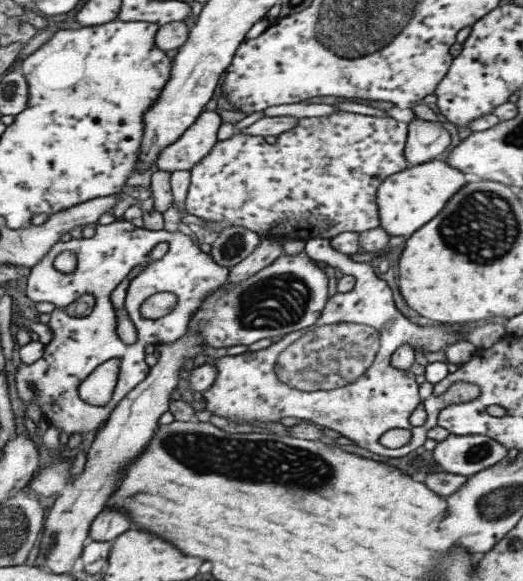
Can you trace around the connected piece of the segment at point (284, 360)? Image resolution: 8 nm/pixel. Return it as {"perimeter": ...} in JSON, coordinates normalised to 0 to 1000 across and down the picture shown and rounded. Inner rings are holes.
{"perimeter":[[[591,410],[581,418],[583,422],[579,423],[579,432],[585,435],[589,444],[600,449],[612,448],[621,451],[627,458],[635,458],[635,461],[646,461],[646,465],[650,465],[650,468],[654,468],[658,473],[677,477],[677,494],[673,494],[673,499],[663,501],[662,504],[642,504],[633,513],[627,513],[627,516],[623,516],[623,523],[618,527],[612,544],[608,544],[608,549],[602,554],[602,559],[595,561],[591,566],[574,566],[553,571],[551,575],[541,577],[535,585],[522,589],[511,599],[493,602],[491,606],[472,604],[465,609],[455,609],[455,613],[432,611],[424,616],[409,620],[405,628],[409,628],[411,635],[415,637],[413,647],[405,664],[402,664],[398,671],[390,671],[386,675],[390,702],[398,709],[409,713],[409,716],[417,716],[417,719],[432,719],[432,723],[440,723],[440,726],[474,726],[474,730],[486,730],[488,725],[535,730],[535,723],[539,719],[568,719],[577,726],[587,726],[595,728],[597,731],[608,731],[616,737],[639,740],[639,744],[646,744],[650,750],[658,750],[658,754],[673,757],[675,764],[688,768],[688,771],[696,771],[696,775],[706,775],[711,778],[711,781],[723,781],[723,785],[742,785],[742,788],[772,785],[780,781],[780,778],[811,764],[811,757],[816,754],[815,742],[834,733],[836,713],[845,701],[876,697],[878,694],[891,692],[906,682],[914,682],[916,668],[910,663],[901,663],[899,659],[866,657],[866,661],[851,671],[845,682],[832,683],[822,680],[816,687],[807,688],[801,685],[797,676],[801,661],[792,656],[792,644],[788,644],[782,637],[761,637],[759,633],[750,633],[744,628],[744,620],[750,609],[761,601],[761,597],[772,592],[784,594],[784,599],[792,601],[792,604],[815,604],[820,608],[849,604],[849,601],[853,601],[857,594],[864,594],[864,589],[870,585],[876,585],[878,582],[887,583],[887,571],[891,571],[895,565],[902,565],[902,561],[795,561],[795,558],[788,558],[788,554],[784,554],[784,549],[772,547],[772,544],[769,544],[769,540],[757,534],[750,516],[750,506],[738,491],[738,485],[730,484],[725,475],[715,473],[711,460],[707,460],[707,453],[704,453],[704,446],[686,444],[681,439],[654,437],[652,434],[639,430],[637,425],[631,423],[627,410]],[[795,699],[807,699],[815,709],[815,725],[811,730],[807,730],[807,733],[784,733],[780,726],[780,719],[784,719],[784,713],[795,706]],[[750,738],[782,740],[786,747],[782,761],[757,773],[738,771],[727,766],[727,762],[723,762],[723,754],[727,754],[727,749],[734,747],[738,740]]]}

